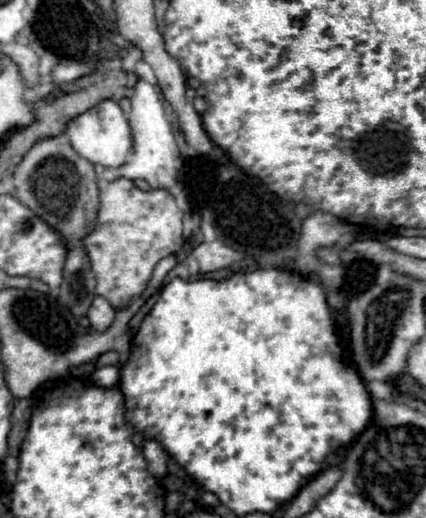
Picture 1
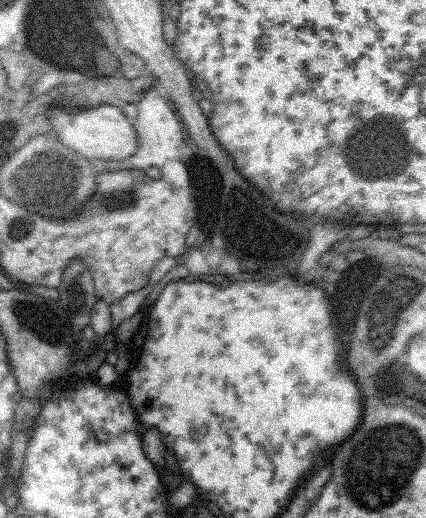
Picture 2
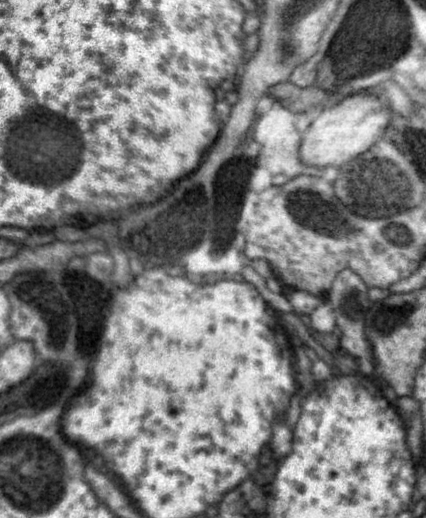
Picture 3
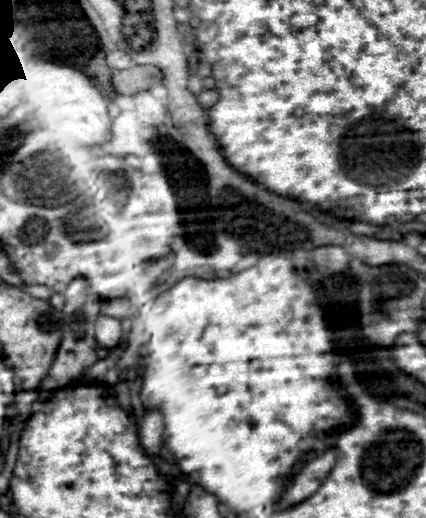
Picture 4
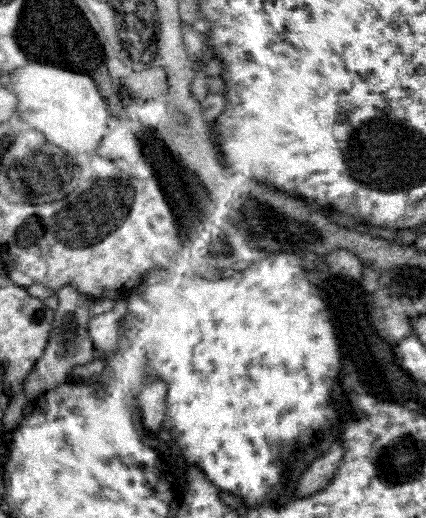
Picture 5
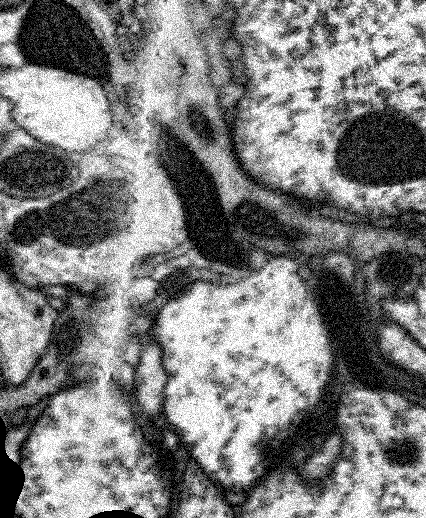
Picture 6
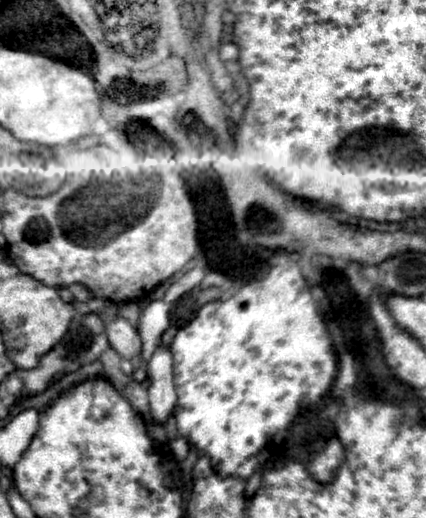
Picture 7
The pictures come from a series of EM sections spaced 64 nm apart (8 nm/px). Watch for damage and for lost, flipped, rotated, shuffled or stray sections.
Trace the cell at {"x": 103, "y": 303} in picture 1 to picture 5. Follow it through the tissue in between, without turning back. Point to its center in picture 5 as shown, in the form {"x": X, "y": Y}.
{"x": 103, "y": 330}

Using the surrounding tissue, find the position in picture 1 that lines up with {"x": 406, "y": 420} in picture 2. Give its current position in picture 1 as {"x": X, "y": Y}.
{"x": 415, "y": 422}

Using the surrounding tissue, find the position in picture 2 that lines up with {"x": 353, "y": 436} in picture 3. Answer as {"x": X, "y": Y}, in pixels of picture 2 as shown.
{"x": 79, "y": 437}

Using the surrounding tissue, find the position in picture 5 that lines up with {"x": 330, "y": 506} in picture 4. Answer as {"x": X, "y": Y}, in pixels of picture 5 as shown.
{"x": 337, "y": 505}

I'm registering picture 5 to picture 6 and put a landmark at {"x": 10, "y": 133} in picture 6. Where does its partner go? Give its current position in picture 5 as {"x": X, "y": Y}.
{"x": 10, "y": 131}

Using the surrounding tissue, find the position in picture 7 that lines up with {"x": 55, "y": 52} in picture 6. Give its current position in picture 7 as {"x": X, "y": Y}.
{"x": 32, "y": 42}

